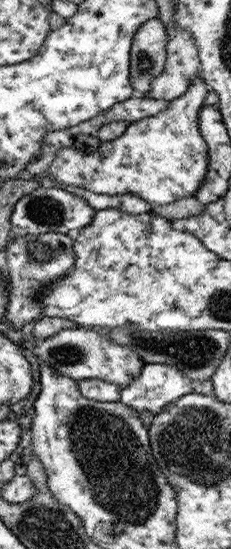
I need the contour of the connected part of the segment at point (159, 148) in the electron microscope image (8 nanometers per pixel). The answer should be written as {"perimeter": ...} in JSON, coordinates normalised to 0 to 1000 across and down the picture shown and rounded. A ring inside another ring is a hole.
{"perimeter":[[[857,142],[801,173],[740,186],[732,197],[688,204],[667,213],[645,213],[597,222],[563,224],[545,240],[494,255],[437,257],[407,279],[359,279],[329,268],[290,266],[264,270],[221,295],[199,321],[152,321],[100,311],[69,324],[147,326],[173,330],[186,339],[221,339],[234,333],[268,337],[320,337],[329,342],[390,346],[407,353],[459,353],[468,357],[528,357],[528,353],[580,353],[615,361],[623,368],[667,379],[684,373],[766,370],[805,359],[844,359],[883,339],[905,306],[905,268],[870,248],[866,200],[883,193],[892,175],[905,173],[900,157],[874,142]]]}

